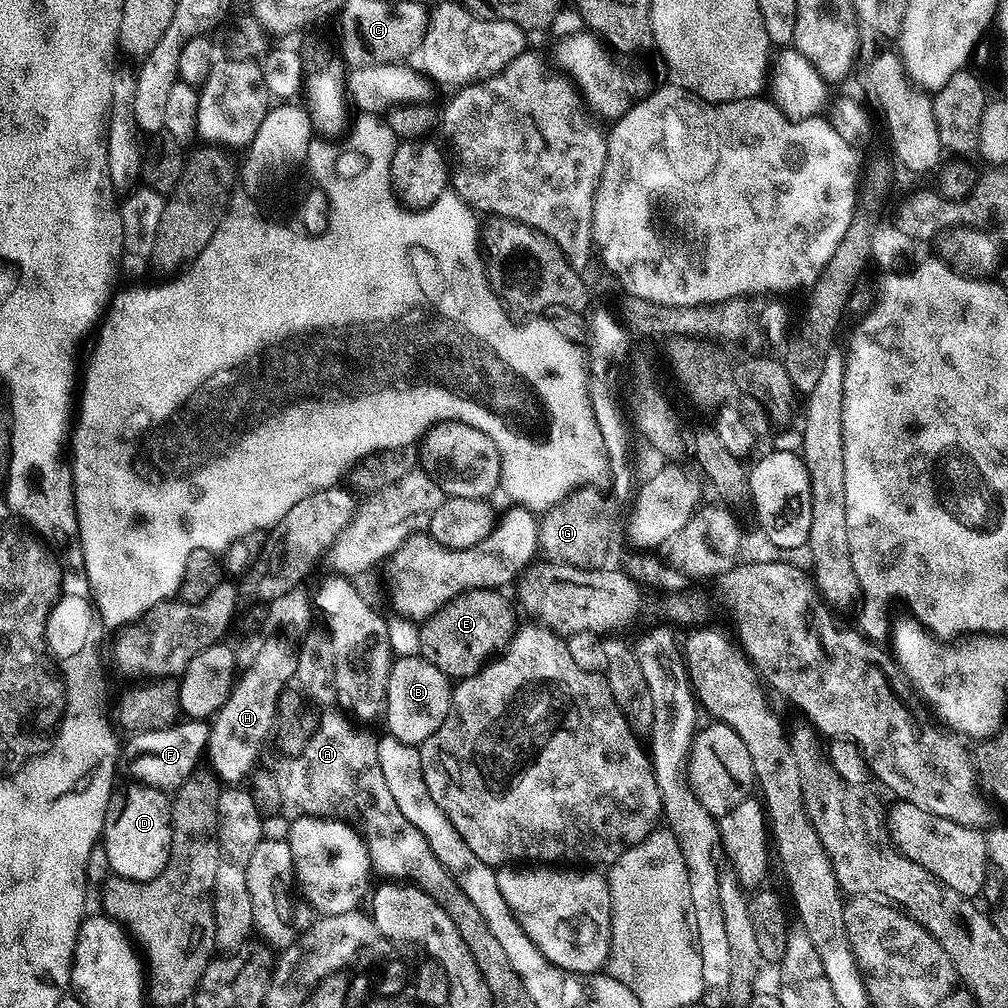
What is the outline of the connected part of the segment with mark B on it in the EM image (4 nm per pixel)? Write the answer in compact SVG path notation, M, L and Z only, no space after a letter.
M416 654L397 657L392 663L391 674L388 675L384 707L389 735L407 744L423 744L445 721L452 704L452 689L451 679L423 657Z

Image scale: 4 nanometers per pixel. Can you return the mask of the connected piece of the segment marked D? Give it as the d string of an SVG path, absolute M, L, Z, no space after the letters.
M132 784L125 792L113 791L108 802L102 843L112 872L123 880L146 882L158 878L168 865L172 846L172 801L169 793L158 788Z

